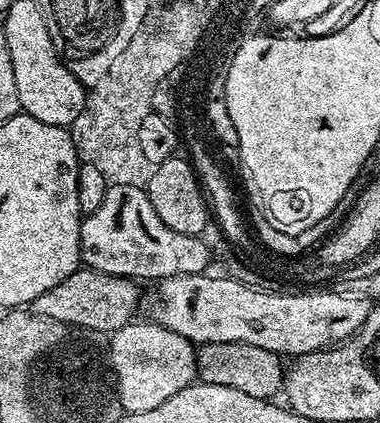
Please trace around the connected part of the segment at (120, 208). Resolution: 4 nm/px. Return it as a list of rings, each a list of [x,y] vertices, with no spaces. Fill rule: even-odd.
[[[128,181],[108,186],[105,201],[88,215],[81,219],[81,245],[79,258],[92,271],[100,271],[106,275],[120,275],[126,279],[144,281],[143,279],[168,279],[178,275],[202,275],[208,270],[207,262],[211,259],[211,251],[203,244],[204,240],[198,235],[173,233],[149,202],[146,190],[142,186],[134,187]]]

